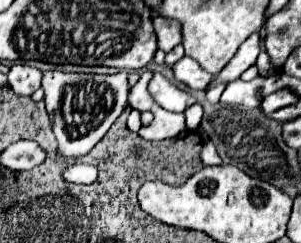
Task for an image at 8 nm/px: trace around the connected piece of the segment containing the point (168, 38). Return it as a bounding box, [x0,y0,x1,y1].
[153,17,183,53]

